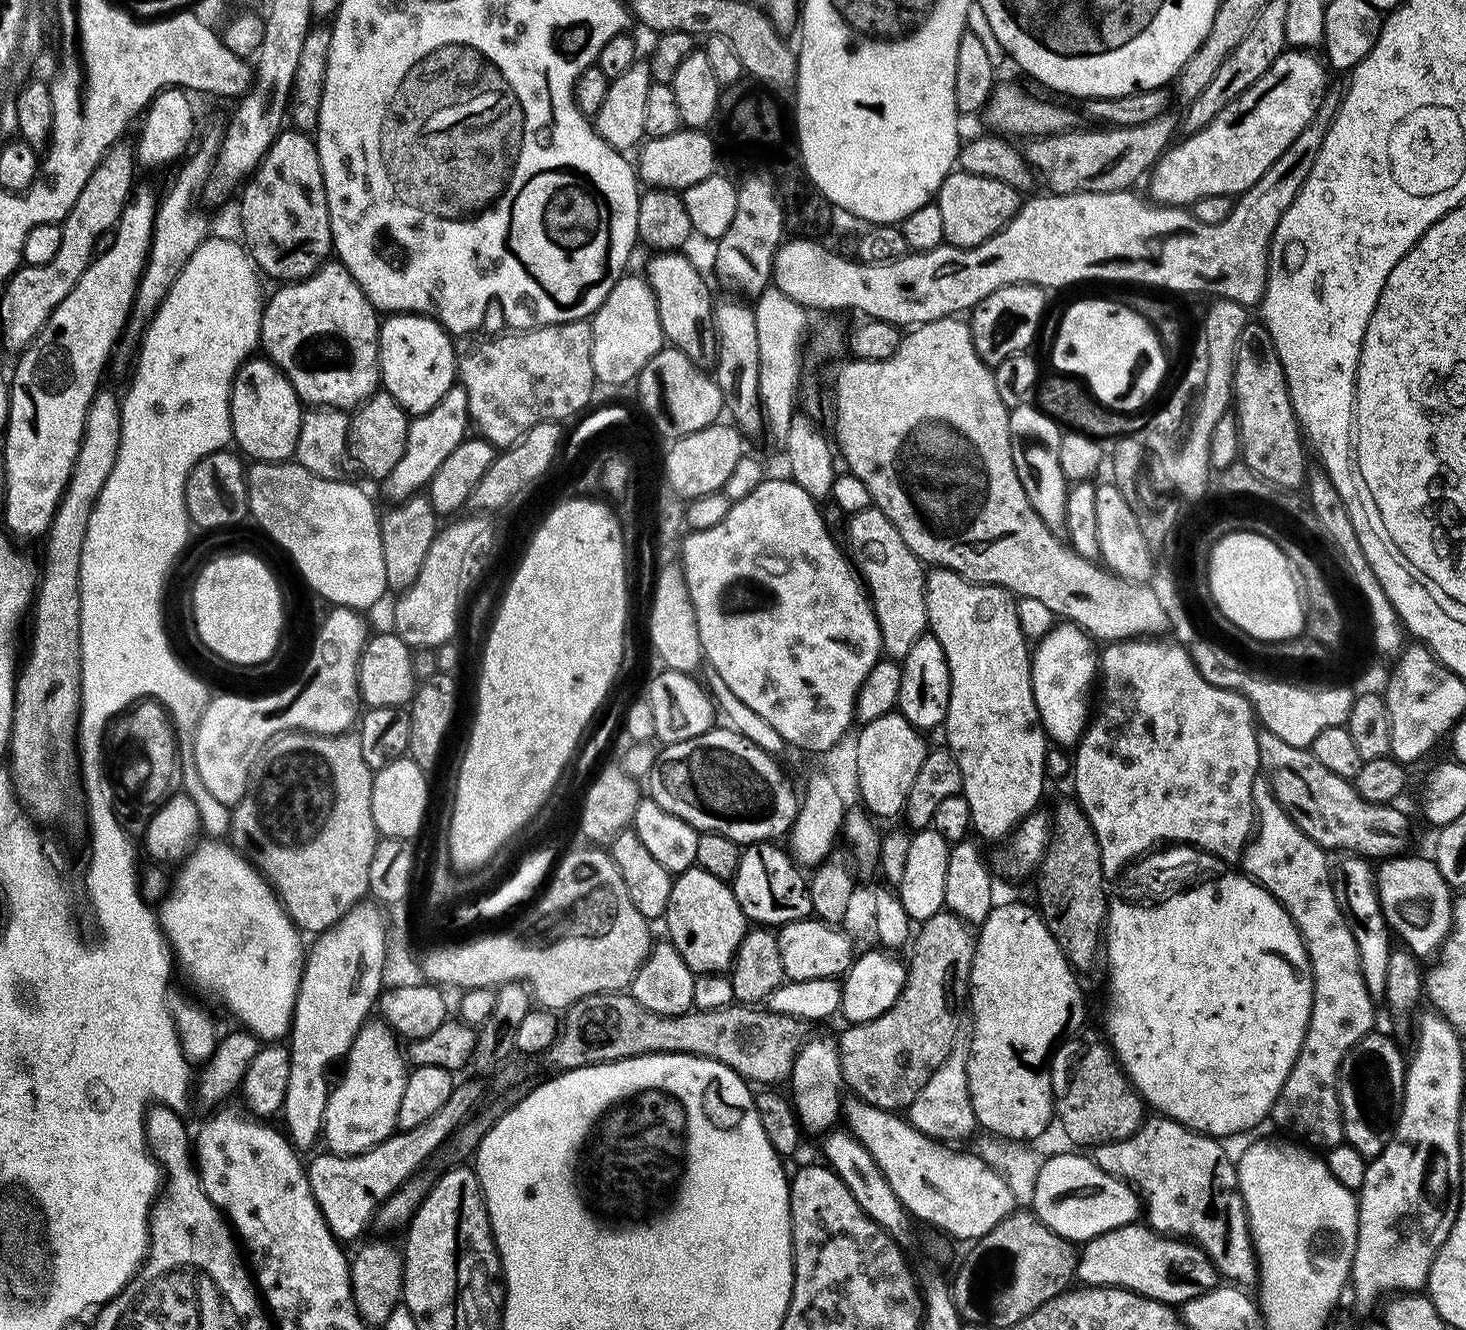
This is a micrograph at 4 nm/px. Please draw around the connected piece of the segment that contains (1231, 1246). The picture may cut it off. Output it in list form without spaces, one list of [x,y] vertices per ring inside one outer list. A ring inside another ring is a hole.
[[[1159,1114],[1145,1119],[1144,1123],[1140,1125],[1140,1129],[1134,1133],[1130,1138],[1122,1138],[1121,1140],[1111,1140],[1105,1144],[1097,1144],[1094,1148],[1094,1159],[1096,1165],[1102,1170],[1106,1170],[1106,1174],[1116,1176],[1122,1181],[1132,1185],[1136,1189],[1143,1207],[1146,1209],[1146,1216],[1148,1212],[1148,1220],[1146,1219],[1147,1227],[1155,1228],[1157,1232],[1166,1235],[1174,1236],[1182,1240],[1190,1240],[1193,1244],[1197,1244],[1199,1248],[1212,1259],[1212,1265],[1216,1267],[1217,1273],[1221,1277],[1224,1276],[1225,1281],[1231,1282],[1236,1286],[1255,1285],[1258,1280],[1258,1269],[1256,1266],[1256,1248],[1252,1245],[1252,1235],[1248,1232],[1248,1215],[1244,1209],[1244,1199],[1240,1193],[1240,1183],[1236,1177],[1236,1166],[1233,1157],[1228,1157],[1228,1152],[1223,1148],[1219,1139],[1211,1136],[1206,1136],[1202,1132],[1194,1132],[1191,1128],[1187,1128],[1185,1124],[1180,1124],[1177,1120],[1169,1120],[1168,1117]]]

